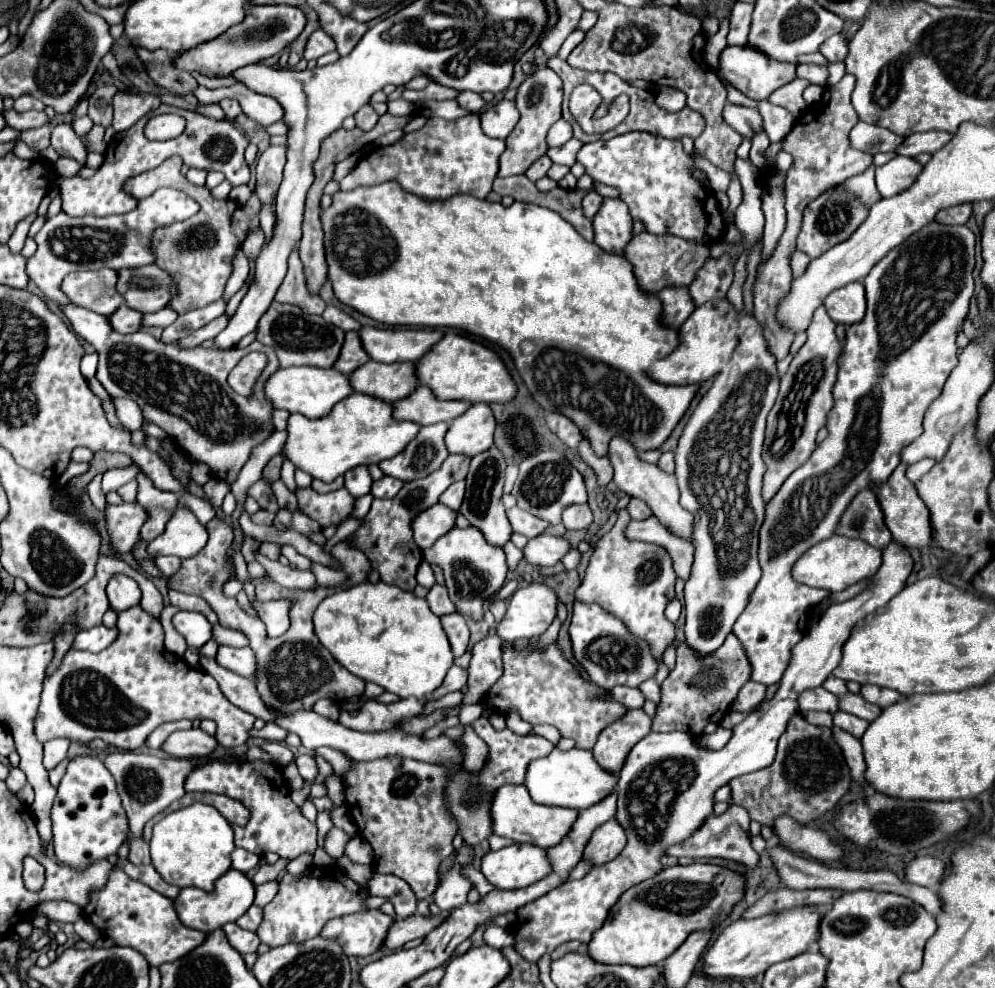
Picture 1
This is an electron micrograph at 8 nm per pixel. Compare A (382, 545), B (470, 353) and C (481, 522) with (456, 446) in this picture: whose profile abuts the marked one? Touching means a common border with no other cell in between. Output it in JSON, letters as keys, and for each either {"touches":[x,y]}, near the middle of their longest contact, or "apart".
{"A":{"touches":[462,453]},"B":{"touches":[480,402]},"C":{"touches":[483,451]}}

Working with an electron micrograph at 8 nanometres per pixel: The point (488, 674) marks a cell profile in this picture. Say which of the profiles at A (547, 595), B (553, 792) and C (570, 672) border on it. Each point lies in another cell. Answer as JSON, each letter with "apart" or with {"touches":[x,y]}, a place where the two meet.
{"A":{"touches":[499,637]},"B":"apart","C":{"touches":[501,673]}}

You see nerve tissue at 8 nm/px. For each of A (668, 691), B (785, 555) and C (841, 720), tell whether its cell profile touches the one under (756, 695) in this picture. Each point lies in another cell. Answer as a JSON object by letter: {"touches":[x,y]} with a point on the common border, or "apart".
{"A":{"touches":[738,692]},"B":{"touches":[758,682]},"C":"apart"}

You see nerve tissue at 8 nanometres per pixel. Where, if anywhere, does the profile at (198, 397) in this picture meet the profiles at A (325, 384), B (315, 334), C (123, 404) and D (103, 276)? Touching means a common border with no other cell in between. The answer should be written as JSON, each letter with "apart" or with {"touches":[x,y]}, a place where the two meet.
{"A":{"touches":[268,401]},"B":{"touches":[271,348]},"C":{"touches":[133,400]},"D":{"touches":[88,309]}}

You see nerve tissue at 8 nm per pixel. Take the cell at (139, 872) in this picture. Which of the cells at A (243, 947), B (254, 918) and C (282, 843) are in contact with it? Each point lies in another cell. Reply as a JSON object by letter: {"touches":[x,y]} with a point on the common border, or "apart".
{"A":"apart","B":"apart","C":"apart"}

